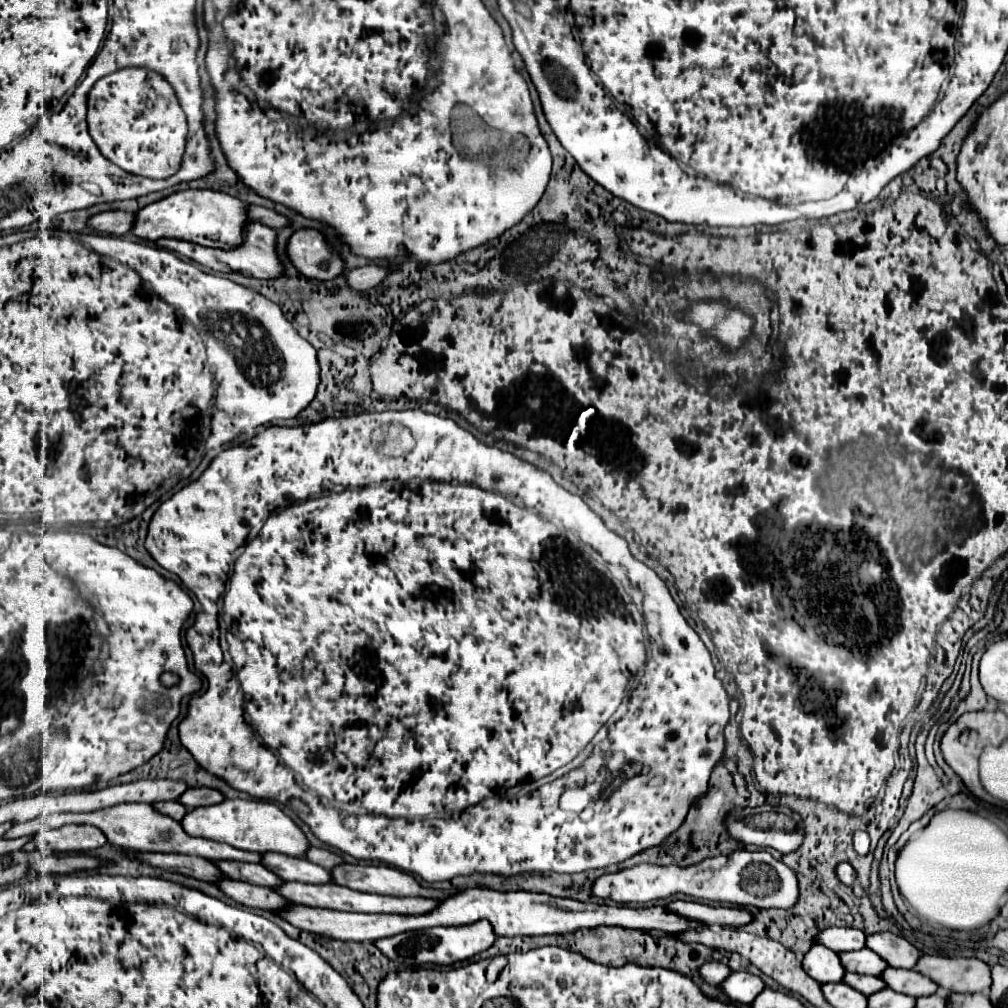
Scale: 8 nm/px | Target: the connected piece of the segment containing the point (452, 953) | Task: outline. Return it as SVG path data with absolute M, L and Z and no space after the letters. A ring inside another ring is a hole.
M477 920L467 926L439 926L439 928L425 928L425 930L413 930L413 932L401 932L389 938L375 940L373 944L389 958L399 964L453 964L461 962L465 958L471 958L483 950L487 950L495 940L495 934L491 930L491 924L487 920Z

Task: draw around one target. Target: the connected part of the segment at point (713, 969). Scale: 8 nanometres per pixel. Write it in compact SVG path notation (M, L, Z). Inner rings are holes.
M705 962L705 966L701 966L699 970L701 980L709 984L719 984L723 978L727 978L727 974L731 974L731 970L721 962Z

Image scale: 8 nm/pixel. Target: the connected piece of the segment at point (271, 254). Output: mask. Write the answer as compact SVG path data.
M249 222L245 226L245 234L243 234L243 242L241 246L235 246L231 250L221 250L221 248L207 248L207 246L199 246L193 242L185 242L185 240L177 240L177 238L159 238L155 242L159 248L165 248L169 252L177 252L189 260L195 260L197 264L211 268L215 272L239 272L243 276L253 276L253 278L277 278L279 274L283 274L283 266L277 258L275 252L275 230L269 226L263 226L259 222Z

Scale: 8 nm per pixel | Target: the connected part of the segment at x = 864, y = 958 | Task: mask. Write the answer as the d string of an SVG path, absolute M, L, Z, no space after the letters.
M867 948L855 950L855 952L841 952L839 960L847 972L855 972L855 974L879 976L887 968L887 964L879 956L871 954L871 950L867 950Z

